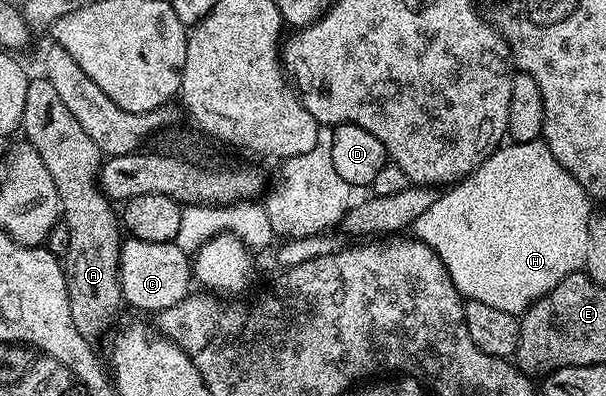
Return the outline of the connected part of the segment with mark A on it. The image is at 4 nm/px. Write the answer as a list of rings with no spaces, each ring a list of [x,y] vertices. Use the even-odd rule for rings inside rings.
[[[45,76],[32,77],[27,83],[21,134],[27,137],[24,139],[41,156],[41,160],[45,160],[45,168],[49,168],[49,176],[53,176],[55,181],[55,187],[59,193],[61,220],[69,228],[65,273],[69,292],[69,308],[73,312],[73,324],[77,324],[77,332],[81,332],[84,338],[95,340],[98,334],[105,333],[106,335],[116,325],[114,322],[119,318],[119,309],[124,309],[125,306],[119,283],[121,218],[111,199],[106,198],[103,191],[100,190],[98,183],[99,168],[105,161],[105,155],[80,124],[77,124],[76,117],[65,108],[64,101],[57,96],[56,89]]]

